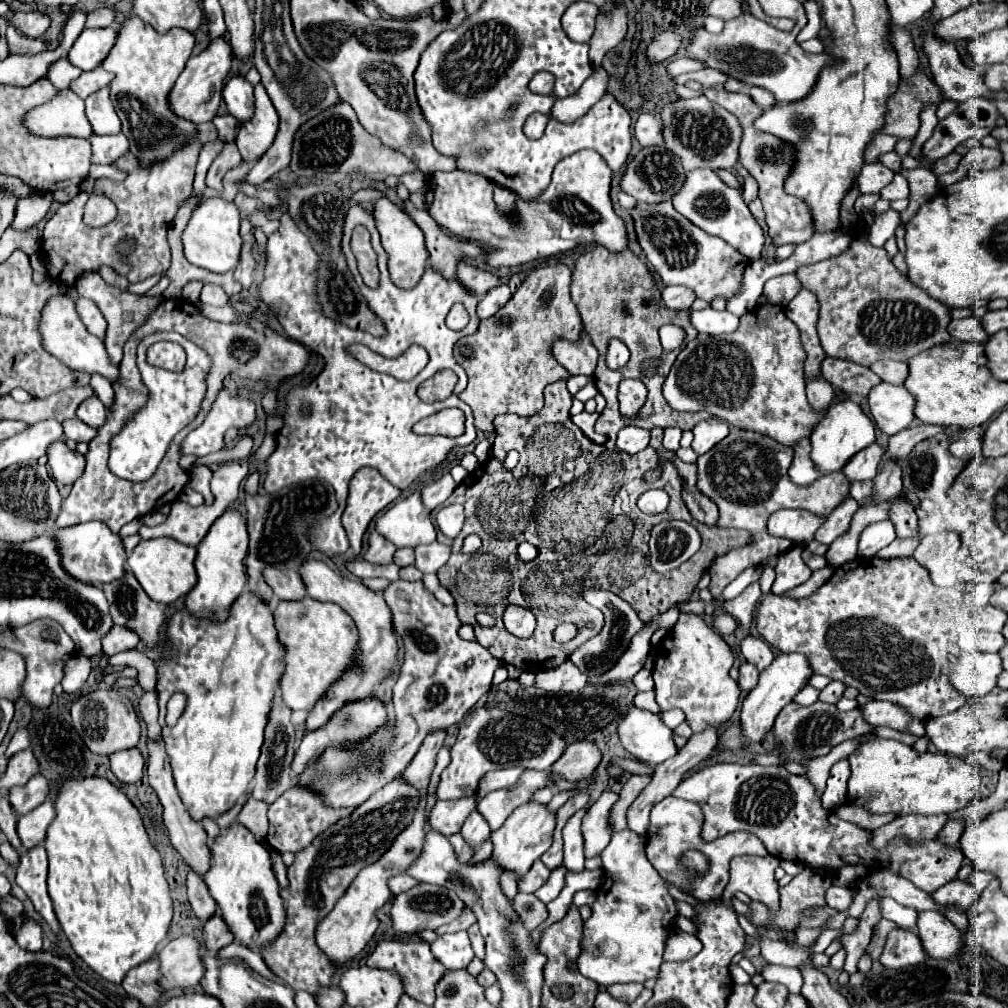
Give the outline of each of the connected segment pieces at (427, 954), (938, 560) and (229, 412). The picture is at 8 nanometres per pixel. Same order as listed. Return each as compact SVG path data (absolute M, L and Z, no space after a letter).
M391 939L391 941L381 941L375 951L369 955L367 959L369 967L375 969L385 969L385 971L395 971L401 981L403 981L403 989L409 997L425 1003L425 1005L433 1006L436 994L435 983L439 983L439 979L445 975L445 967L443 963L439 963L435 959L435 955L431 953L429 943L423 941L401 941L401 939Z
M943 531L937 535L927 535L919 541L919 547L915 549L913 557L929 569L929 575L935 585L949 585L949 571L947 563L957 555L959 551L959 535L953 531Z
M227 387L217 393L207 419L201 427L191 431L181 443L181 455L203 457L223 447L223 435L231 427L245 427L253 423L253 401L241 395L233 395Z

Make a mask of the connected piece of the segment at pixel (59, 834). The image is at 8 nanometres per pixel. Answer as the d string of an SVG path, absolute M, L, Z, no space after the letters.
M105 777L67 779L57 791L55 819L47 829L45 851L49 857L49 895L63 933L71 941L75 953L101 977L121 983L125 973L157 953L157 945L165 939L173 903L161 855L151 845L141 817L123 791Z

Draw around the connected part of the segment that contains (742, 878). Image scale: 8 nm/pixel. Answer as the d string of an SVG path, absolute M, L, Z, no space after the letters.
M735 857L731 861L731 881L722 893L723 902L728 906L732 896L740 891L753 901L767 903L771 915L775 915L775 911L779 911L779 887L774 877L777 867L779 859Z

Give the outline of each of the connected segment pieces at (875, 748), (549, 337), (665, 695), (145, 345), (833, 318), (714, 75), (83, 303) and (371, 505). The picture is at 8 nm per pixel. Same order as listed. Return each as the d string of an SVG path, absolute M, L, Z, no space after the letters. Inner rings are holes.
M873 739L857 747L847 759L851 763L849 803L863 805L871 813L951 813L963 809L979 793L979 773L965 759L945 753L919 753L893 739Z
M563 263L531 271L505 307L481 321L475 335L457 341L453 349L455 361L469 377L469 385L459 397L473 409L479 431L493 433L493 419L501 413L535 415L543 407L543 389L571 377L551 359L553 341L559 338L578 341L583 329L570 295L571 273Z
M681 613L677 625L661 641L661 645L675 647L659 647L655 651L653 679L659 707L681 709L689 727L693 729L693 735L705 731L707 727L723 729L725 723L733 717L741 693L737 681L729 677L729 669L733 665L731 647L695 613Z
M155 331L151 335L145 335L141 339L137 348L137 367L141 371L141 379L143 385L147 387L147 401L143 407L139 407L133 417L129 417L125 421L125 425L121 427L121 431L117 435L111 437L109 441L109 469L129 481L145 481L149 479L159 461L163 459L169 441L185 427L189 425L195 415L199 413L201 407L201 399L205 395L205 375L209 371L209 357L207 353L200 347L191 343L189 339L185 339L183 335L175 333L175 331ZM158 341L172 341L179 343L185 350L187 360L185 371L183 373L173 373L173 371L165 371L165 369L155 369L147 363L147 349Z
M853 235L847 251L797 269L805 289L819 299L817 333L821 347L829 357L839 357L859 365L871 365L879 359L907 361L929 347L951 341L947 325L951 311L947 305L931 299L897 271L883 247L873 247L867 235Z
M701 69L697 73L675 77L675 83L685 83L687 79L699 81L703 85L703 89L723 89L723 85L729 79L729 75L723 75L723 71L715 71L715 69Z
M77 297L75 299L75 309L81 317L81 321L85 323L87 331L97 335L99 339L105 337L105 329L107 329L107 323L105 323L105 317L101 315L99 307L95 303L91 303L89 299L83 299L83 297Z
M363 467L355 473L355 477L349 483L349 499L341 517L355 559L361 557L363 535L369 523L379 511L393 503L399 497L399 493L401 491L393 487L387 479L383 479L377 469Z

